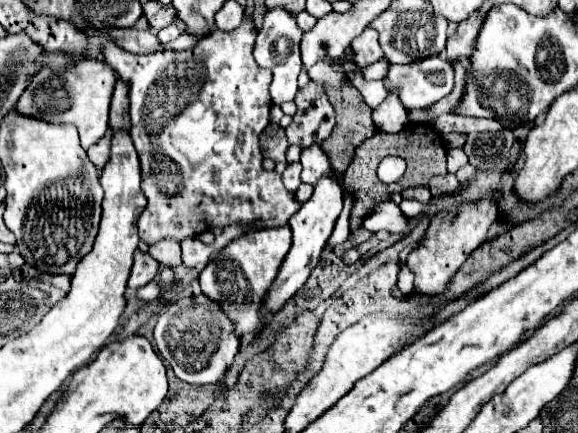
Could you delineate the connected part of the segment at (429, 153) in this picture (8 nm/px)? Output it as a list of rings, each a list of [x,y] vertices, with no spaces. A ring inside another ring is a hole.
[[[411,123],[411,129],[403,129],[399,133],[385,133],[385,131],[377,131],[371,139],[367,139],[367,143],[363,143],[359,147],[359,151],[355,151],[355,159],[351,161],[349,169],[343,175],[343,183],[345,187],[351,187],[351,191],[355,191],[355,207],[351,211],[351,231],[359,231],[361,229],[361,221],[365,219],[365,215],[369,215],[369,211],[383,199],[389,197],[389,193],[393,191],[403,191],[407,187],[417,187],[417,185],[427,185],[429,179],[433,175],[445,175],[447,173],[447,165],[445,165],[445,147],[441,141],[441,135],[433,131],[431,125],[419,125],[419,123]],[[387,155],[397,155],[401,159],[407,161],[407,171],[405,175],[391,185],[385,185],[383,181],[379,181],[377,177],[377,167],[381,163],[383,157]]]

